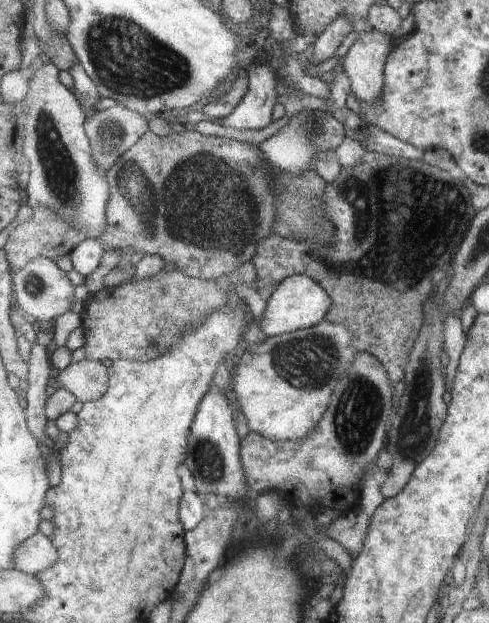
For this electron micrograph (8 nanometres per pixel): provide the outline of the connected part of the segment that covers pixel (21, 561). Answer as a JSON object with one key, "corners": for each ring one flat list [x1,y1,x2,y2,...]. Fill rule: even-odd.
{"corners":[[37,533,35,537,31,537,17,549,16,568,36,576,52,568,59,558,59,550,53,538]]}

